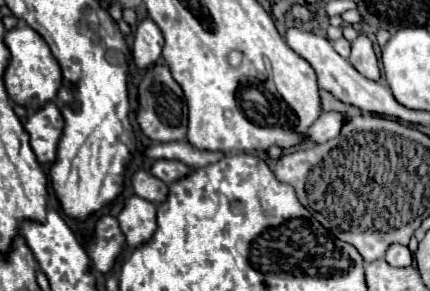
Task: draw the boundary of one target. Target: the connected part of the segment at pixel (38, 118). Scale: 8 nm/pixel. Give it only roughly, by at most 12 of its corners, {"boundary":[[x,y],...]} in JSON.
{"boundary":[[53,102],[27,120],[37,160],[55,162],[63,116]]}

